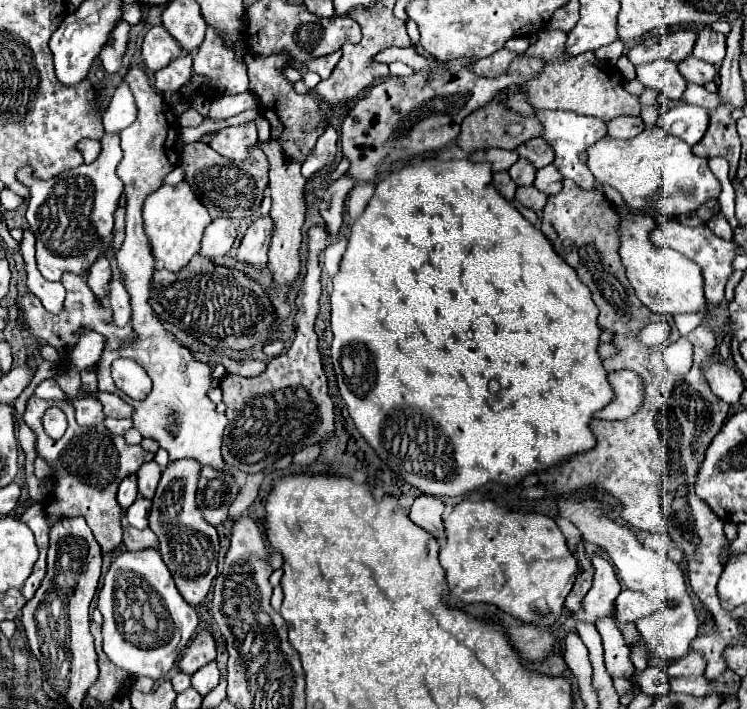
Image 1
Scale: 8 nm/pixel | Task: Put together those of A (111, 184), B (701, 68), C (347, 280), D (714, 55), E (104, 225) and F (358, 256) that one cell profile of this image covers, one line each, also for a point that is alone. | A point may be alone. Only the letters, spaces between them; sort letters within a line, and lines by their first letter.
A E
B
C F
D

